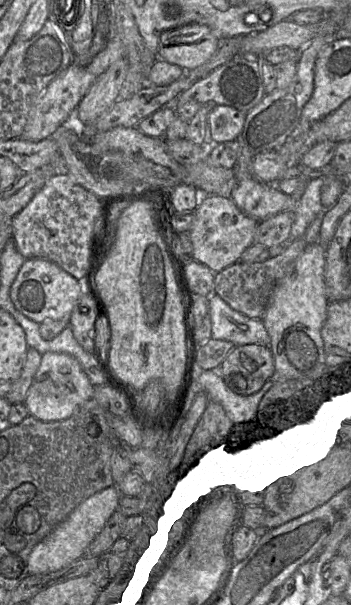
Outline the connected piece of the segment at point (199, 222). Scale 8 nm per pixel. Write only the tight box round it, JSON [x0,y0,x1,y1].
[189,195,258,273]

